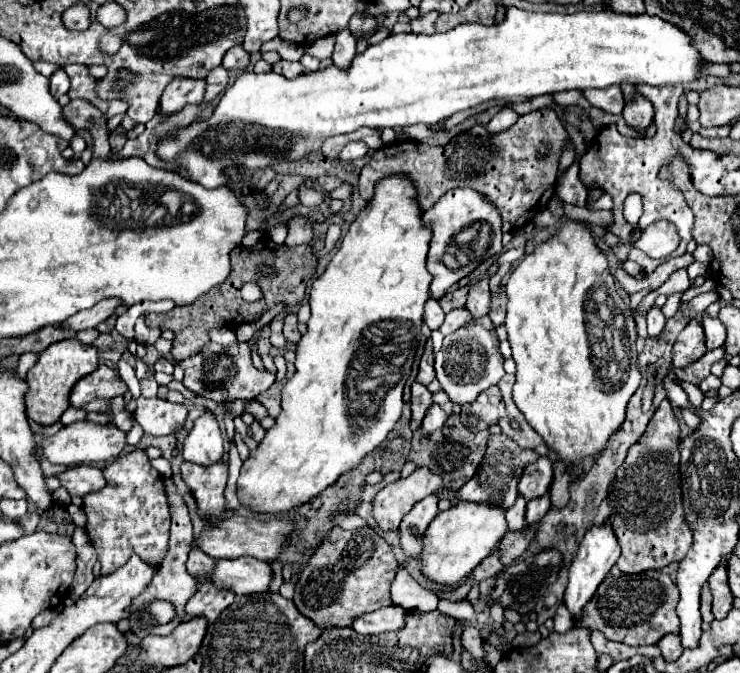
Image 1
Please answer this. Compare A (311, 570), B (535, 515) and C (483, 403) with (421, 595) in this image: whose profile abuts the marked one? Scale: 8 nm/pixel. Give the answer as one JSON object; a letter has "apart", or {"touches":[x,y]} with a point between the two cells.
{"A":{"touches":[391,585]},"B":"apart","C":"apart"}

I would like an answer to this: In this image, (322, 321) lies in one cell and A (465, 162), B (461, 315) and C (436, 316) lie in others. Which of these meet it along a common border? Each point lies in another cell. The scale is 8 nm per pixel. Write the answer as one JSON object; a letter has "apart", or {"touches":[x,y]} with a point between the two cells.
{"A":{"touches":[408,179]},"B":"apart","C":{"touches":[423,309]}}

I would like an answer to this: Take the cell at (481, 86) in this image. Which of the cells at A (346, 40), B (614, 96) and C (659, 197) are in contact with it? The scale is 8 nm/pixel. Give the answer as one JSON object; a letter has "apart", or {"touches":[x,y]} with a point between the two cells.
{"A":{"touches":[348,66]},"B":{"touches":[603,87]},"C":{"touches":[662,85]}}

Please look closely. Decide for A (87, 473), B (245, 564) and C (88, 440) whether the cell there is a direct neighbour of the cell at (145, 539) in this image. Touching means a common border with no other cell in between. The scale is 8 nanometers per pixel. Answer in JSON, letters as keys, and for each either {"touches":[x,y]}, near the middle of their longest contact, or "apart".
{"A":{"touches":[104,483]},"B":"apart","C":{"touches":[112,460]}}

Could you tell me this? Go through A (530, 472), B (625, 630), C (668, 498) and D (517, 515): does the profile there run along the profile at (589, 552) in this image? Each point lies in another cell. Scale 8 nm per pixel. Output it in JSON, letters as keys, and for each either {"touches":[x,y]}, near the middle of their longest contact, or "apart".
{"A":"apart","B":{"touches":[591,597]},"C":{"touches":[617,540]},"D":"apart"}

